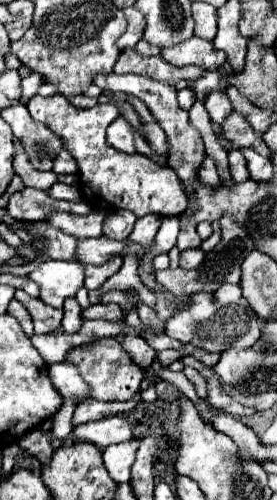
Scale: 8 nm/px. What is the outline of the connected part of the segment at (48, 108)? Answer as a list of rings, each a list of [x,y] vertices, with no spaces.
[[[35,95],[27,109],[31,117],[47,125],[57,137],[61,137],[63,147],[73,155],[79,167],[79,189],[83,193],[85,203],[93,209],[101,209],[105,213],[115,209],[129,209],[137,217],[143,215],[159,215],[159,217],[180,216],[187,208],[188,198],[181,187],[176,173],[168,166],[157,165],[148,157],[139,153],[127,154],[113,149],[107,139],[107,127],[121,117],[121,111],[113,103],[95,105],[91,109],[77,109],[67,103],[63,95],[41,97]]]

